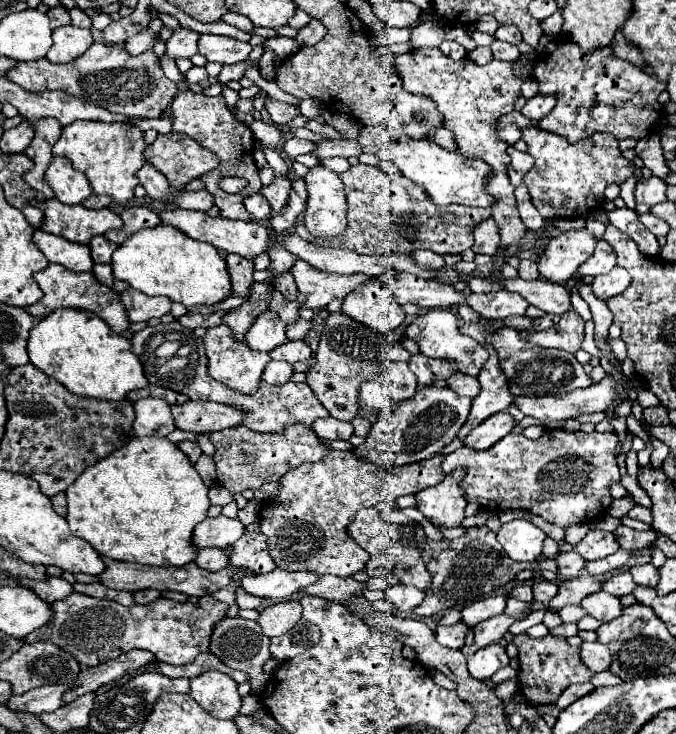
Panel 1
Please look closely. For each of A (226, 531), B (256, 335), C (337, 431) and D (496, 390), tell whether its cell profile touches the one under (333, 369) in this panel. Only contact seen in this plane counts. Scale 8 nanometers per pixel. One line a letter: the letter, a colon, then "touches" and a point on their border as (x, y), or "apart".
A: apart
B: apart
C: touches (339, 419)
D: apart

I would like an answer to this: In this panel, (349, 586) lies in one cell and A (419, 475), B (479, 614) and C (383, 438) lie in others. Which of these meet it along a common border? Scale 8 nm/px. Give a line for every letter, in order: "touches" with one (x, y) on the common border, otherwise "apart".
A: touches (334, 575)
B: apart
C: apart

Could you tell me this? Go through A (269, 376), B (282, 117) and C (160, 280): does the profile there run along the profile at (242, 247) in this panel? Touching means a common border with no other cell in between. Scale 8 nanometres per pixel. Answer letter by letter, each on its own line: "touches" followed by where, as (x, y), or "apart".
A: apart
B: apart
C: touches (189, 235)

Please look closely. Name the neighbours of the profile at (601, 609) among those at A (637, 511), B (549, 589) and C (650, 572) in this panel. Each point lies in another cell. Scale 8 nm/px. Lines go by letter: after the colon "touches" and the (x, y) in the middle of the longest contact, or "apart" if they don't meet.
A: apart
B: apart
C: apart

